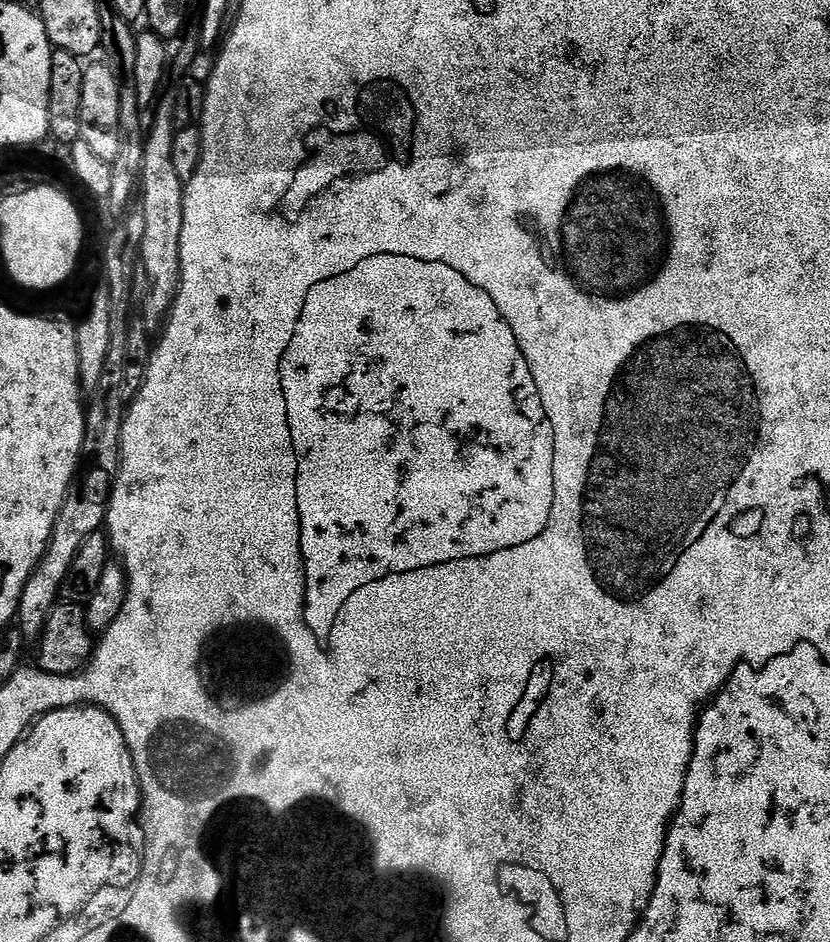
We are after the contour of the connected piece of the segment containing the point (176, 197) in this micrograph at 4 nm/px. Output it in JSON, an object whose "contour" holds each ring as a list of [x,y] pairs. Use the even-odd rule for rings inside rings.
{"contour":[[[161,101],[155,109],[154,120],[150,122],[144,140],[142,174],[140,175],[140,199],[139,207],[143,212],[145,223],[144,236],[139,248],[139,257],[145,263],[148,275],[147,293],[138,304],[138,310],[142,316],[143,326],[150,332],[157,333],[165,323],[172,304],[176,299],[177,287],[180,285],[181,272],[181,234],[182,234],[182,210],[184,209],[184,181],[175,173],[173,144],[176,137],[175,120],[173,118],[173,106],[171,101]]]}

